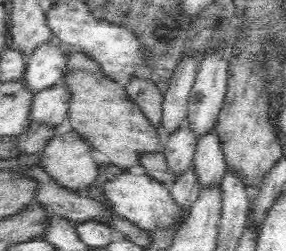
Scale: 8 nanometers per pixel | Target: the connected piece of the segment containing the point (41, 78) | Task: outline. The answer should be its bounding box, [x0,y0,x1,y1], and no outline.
[21,42,65,94]

